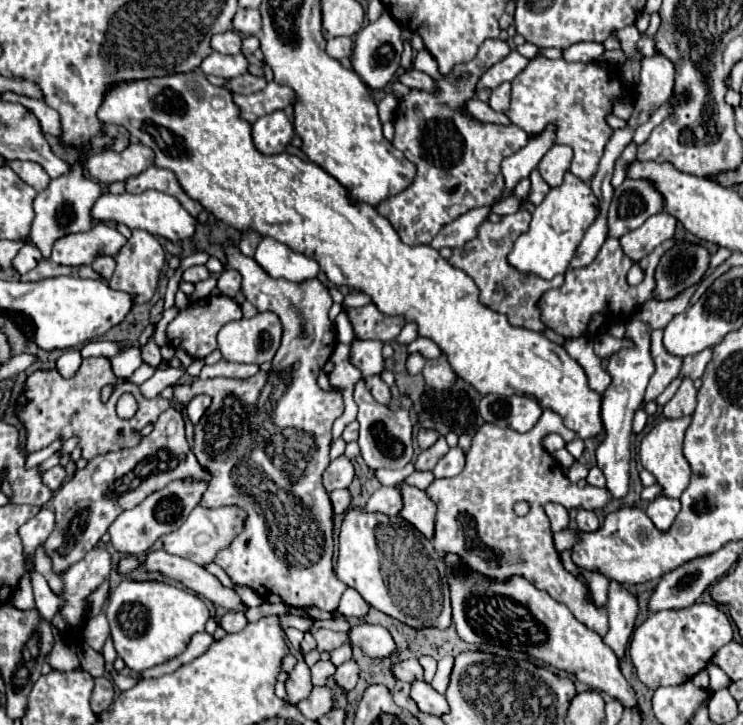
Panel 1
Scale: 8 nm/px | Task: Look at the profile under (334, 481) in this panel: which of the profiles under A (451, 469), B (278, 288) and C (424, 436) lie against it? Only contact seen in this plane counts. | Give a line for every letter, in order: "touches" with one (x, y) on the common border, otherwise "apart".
A: apart
B: touches (322, 477)
C: apart

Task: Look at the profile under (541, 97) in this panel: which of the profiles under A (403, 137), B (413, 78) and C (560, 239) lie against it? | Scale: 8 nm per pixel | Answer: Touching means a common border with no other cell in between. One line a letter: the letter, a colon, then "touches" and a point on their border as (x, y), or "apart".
A: touches (521, 128)
B: apart
C: touches (578, 177)

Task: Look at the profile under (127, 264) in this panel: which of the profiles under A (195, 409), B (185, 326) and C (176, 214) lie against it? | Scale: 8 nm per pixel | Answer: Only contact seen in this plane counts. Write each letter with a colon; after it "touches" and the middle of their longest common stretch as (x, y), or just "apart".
A: apart
B: apart
C: touches (147, 232)

